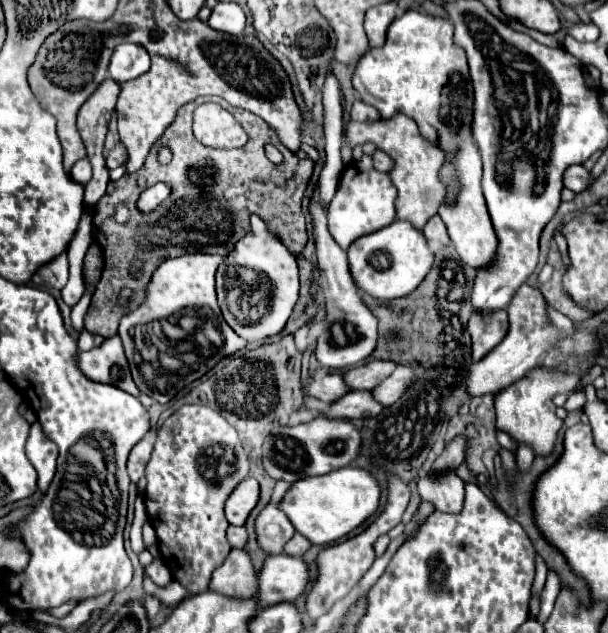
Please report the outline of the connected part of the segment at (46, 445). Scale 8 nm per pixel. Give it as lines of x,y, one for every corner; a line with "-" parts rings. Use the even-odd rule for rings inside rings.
38,422
30,426
30,434
26,440
26,456
38,472
38,488
44,494
56,472
58,446
42,434

